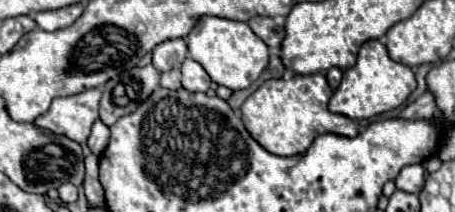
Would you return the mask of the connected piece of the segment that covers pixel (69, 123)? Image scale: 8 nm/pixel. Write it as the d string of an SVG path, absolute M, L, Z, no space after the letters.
M88 89L70 97L58 97L52 101L48 113L38 117L34 123L52 133L66 135L76 143L86 143L90 127L98 119L98 103L98 89Z

